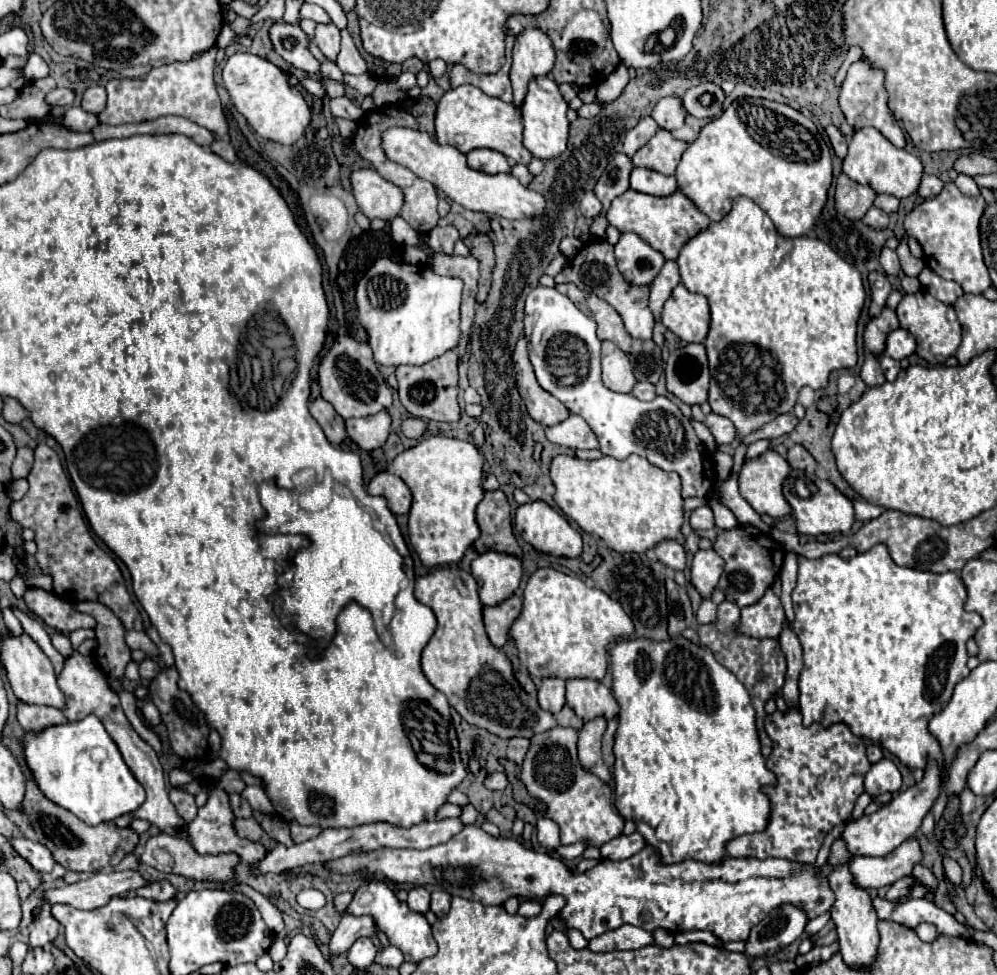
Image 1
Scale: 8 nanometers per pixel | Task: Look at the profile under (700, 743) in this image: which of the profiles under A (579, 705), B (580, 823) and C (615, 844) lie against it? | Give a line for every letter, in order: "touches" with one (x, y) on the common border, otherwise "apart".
A: touches (615, 699)
B: touches (616, 809)
C: touches (642, 835)

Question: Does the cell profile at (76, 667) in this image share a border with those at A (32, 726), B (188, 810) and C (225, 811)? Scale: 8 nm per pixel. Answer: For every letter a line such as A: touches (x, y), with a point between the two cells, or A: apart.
A: touches (64, 715)
B: touches (175, 808)
C: touches (186, 831)

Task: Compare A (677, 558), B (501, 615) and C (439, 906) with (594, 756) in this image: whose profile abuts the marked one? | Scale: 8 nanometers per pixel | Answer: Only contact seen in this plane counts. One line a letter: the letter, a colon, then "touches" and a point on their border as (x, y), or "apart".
A: apart
B: apart
C: apart

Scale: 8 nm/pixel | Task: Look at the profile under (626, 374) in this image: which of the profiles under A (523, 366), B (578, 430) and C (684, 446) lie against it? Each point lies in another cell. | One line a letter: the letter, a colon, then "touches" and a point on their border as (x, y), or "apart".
A: apart
B: apart
C: touches (601, 375)

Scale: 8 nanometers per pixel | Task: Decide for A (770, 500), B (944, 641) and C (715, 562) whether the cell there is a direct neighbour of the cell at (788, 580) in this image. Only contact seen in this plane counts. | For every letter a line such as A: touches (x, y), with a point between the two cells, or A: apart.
A: apart
B: touches (793, 588)
C: apart

